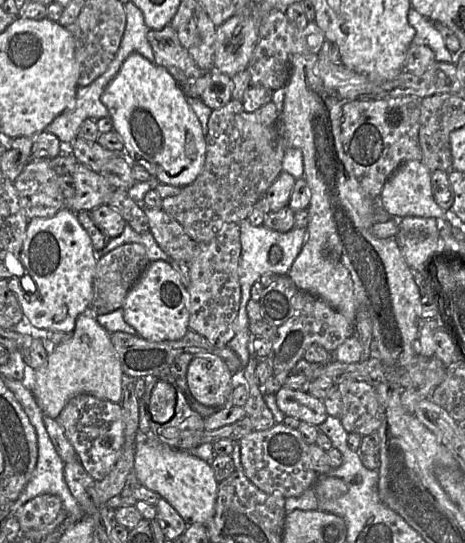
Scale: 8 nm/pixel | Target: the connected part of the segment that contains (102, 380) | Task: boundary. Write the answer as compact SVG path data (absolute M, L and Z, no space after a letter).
M87 312L77 319L72 338L50 349L46 364L29 374L28 385L45 416L57 419L69 400L80 394L120 403L123 375L111 333L98 323L93 313Z

